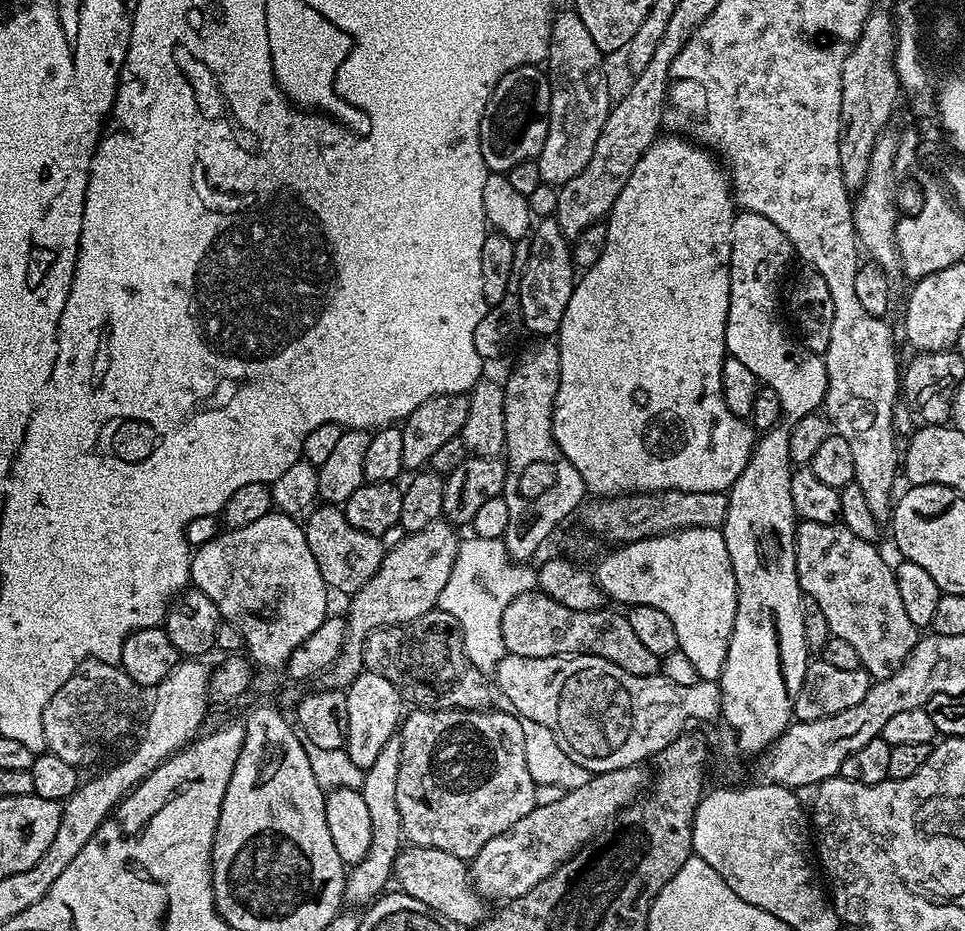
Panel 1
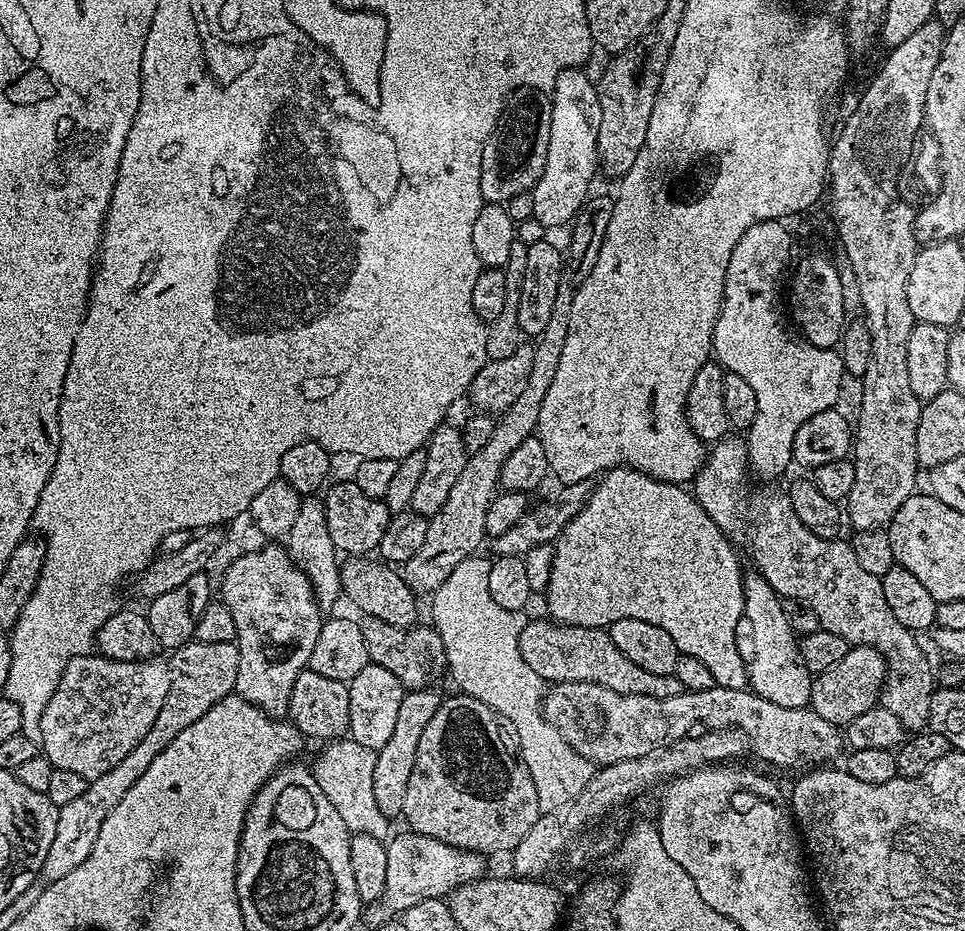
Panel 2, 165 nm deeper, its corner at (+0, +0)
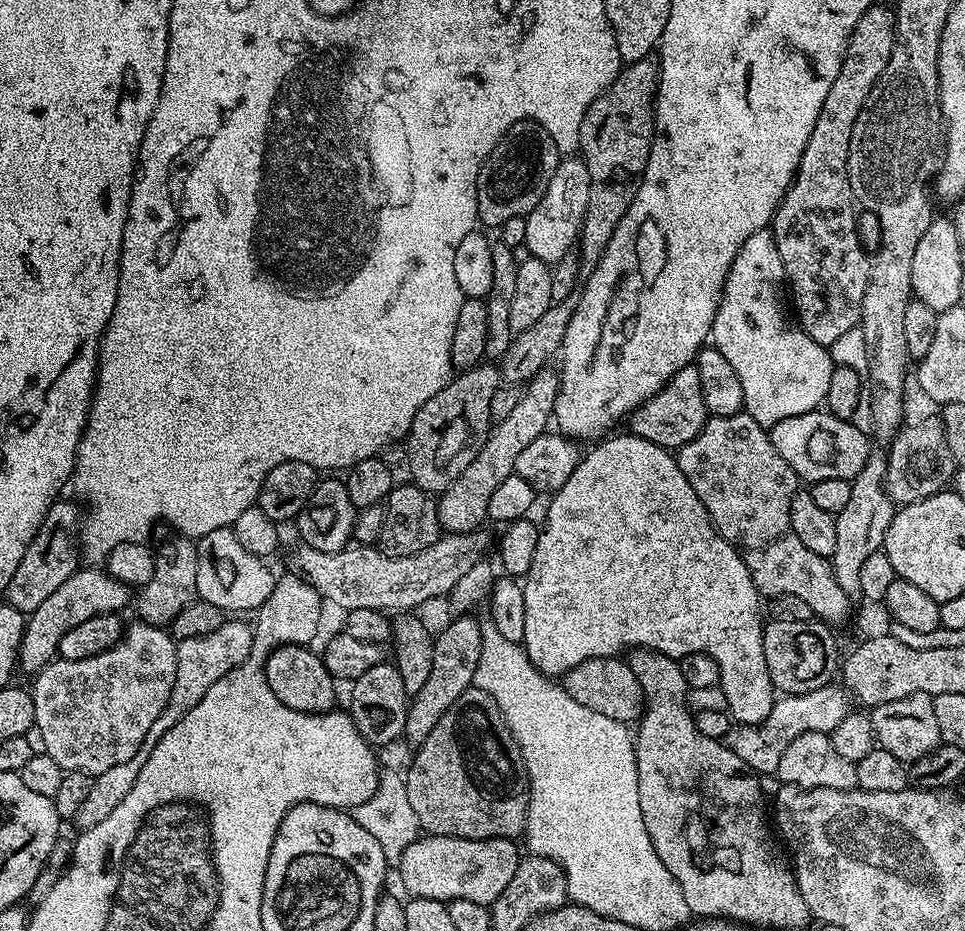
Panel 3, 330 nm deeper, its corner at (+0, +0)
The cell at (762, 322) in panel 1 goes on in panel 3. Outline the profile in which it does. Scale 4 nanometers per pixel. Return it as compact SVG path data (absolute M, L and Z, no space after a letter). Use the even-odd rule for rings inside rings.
M763 228L762 230L758 230L754 234L750 234L750 238L746 238L746 242L742 242L742 250L738 250L738 258L734 258L734 262L730 266L730 274L726 278L726 282L724 283L724 293L722 294L722 298L720 299L720 305L718 306L718 314L714 318L714 326L712 327L712 335L710 337L711 343L715 346L718 351L720 351L726 359L730 362L730 366L734 366L735 372L738 374L738 379L742 382L742 394L744 395L744 411L749 412L752 417L754 418L754 422L758 422L761 426L766 429L771 429L773 427L772 424L780 424L783 422L791 422L792 419L795 418L798 414L806 414L807 412L814 412L817 411L824 404L824 399L826 398L826 390L830 390L830 374L833 370L833 363L832 363L832 354L831 351L825 345L819 344L818 342L814 342L814 338L810 338L807 334L804 333L803 328L796 326L791 328L788 325L788 320L784 317L784 308L780 305L780 288L782 292L782 285L785 283L784 278L784 267L782 266L782 257L778 254L778 246L774 242L774 238L772 237L771 231L768 228Z

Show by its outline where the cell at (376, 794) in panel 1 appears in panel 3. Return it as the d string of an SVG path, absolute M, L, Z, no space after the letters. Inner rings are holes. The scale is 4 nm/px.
M460 614L439 633L435 633L434 662L430 669L430 679L418 690L416 696L411 697L406 714L406 726L403 739L409 740L412 746L419 746L426 742L426 734L438 726L438 718L454 706L454 702L466 691L473 687L474 670L478 666L478 658L482 650L482 624L475 620L475 615Z

